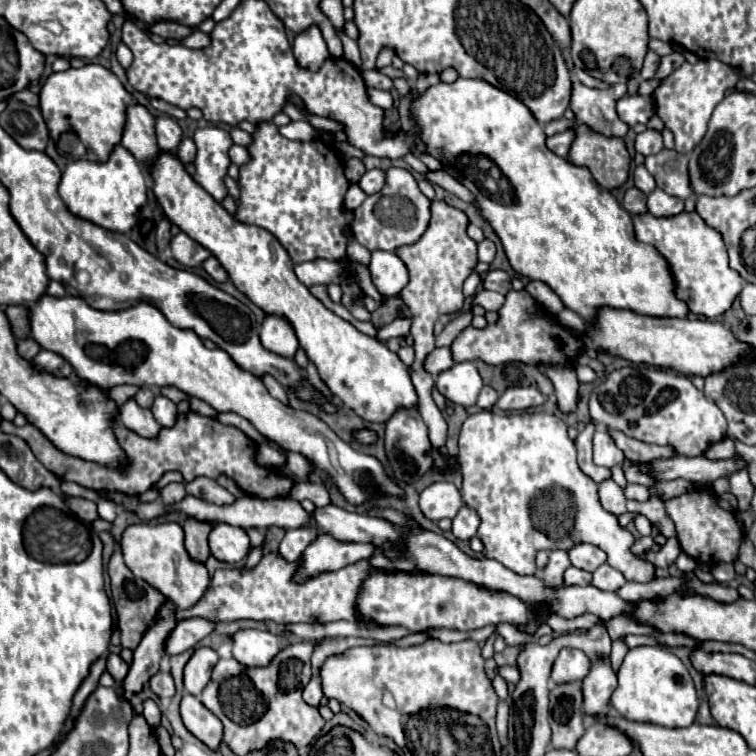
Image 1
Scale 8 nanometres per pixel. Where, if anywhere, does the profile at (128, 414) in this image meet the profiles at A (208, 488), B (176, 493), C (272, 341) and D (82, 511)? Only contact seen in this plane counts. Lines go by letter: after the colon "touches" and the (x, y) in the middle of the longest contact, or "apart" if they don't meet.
A: apart
B: apart
C: apart
D: apart

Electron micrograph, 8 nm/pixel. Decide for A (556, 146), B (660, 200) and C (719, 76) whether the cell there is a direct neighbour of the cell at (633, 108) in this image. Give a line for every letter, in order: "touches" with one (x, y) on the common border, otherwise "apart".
A: apart
B: apart
C: touches (654, 103)

